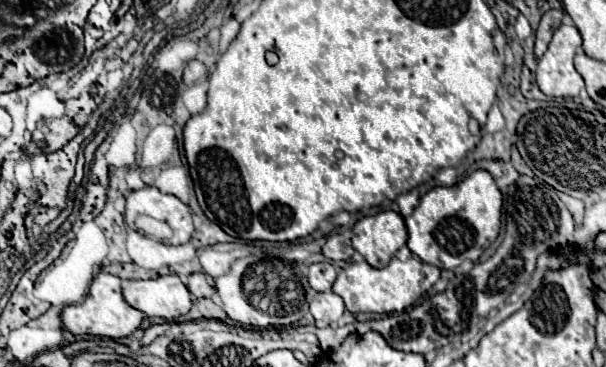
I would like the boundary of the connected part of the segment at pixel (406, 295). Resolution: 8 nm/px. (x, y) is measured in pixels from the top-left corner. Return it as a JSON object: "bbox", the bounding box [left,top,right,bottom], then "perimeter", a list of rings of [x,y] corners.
{"bbox":[332,257,440,313],"perimeter":[[[416,257],[408,261],[392,259],[384,269],[374,269],[366,261],[352,263],[342,269],[334,281],[332,291],[344,299],[344,305],[350,313],[402,313],[410,305],[414,305],[428,289],[440,279],[440,269],[434,265],[426,265]]]}

